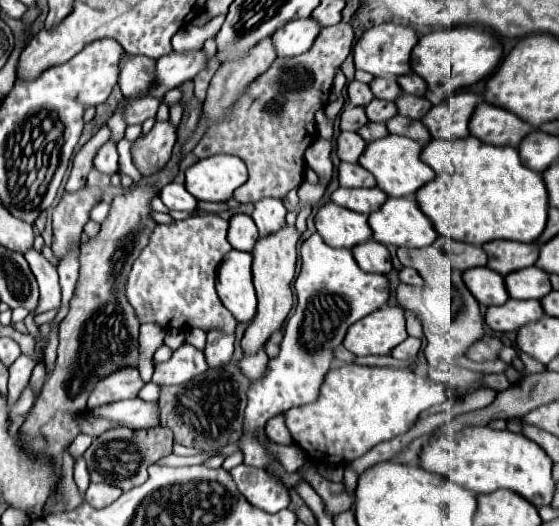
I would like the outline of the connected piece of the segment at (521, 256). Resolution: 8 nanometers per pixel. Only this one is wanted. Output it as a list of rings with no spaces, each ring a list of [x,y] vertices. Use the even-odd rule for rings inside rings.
[[[489,241],[483,245],[489,263],[493,271],[501,273],[503,277],[509,275],[511,271],[525,269],[529,265],[535,265],[539,257],[539,247],[537,243],[519,243],[519,241]]]

